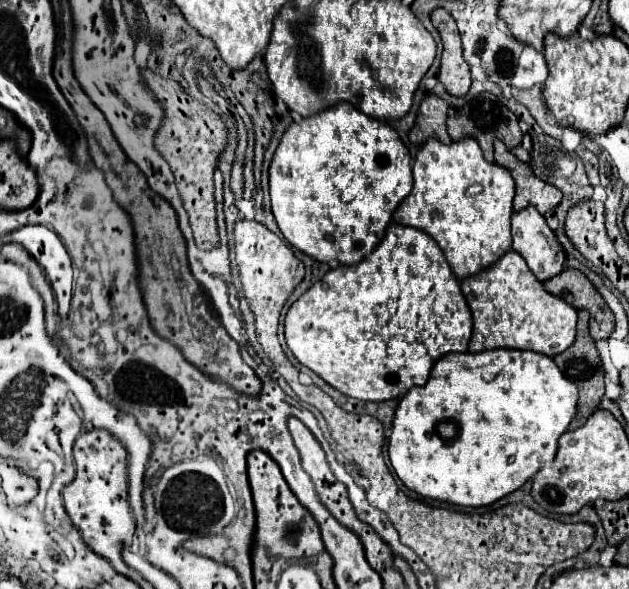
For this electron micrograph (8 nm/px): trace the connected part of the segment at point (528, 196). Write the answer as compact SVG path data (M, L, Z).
M500 140L498 144L494 144L494 152L496 152L496 164L508 168L516 180L516 196L514 196L514 210L522 210L528 206L534 206L540 214L546 214L548 210L556 208L562 200L562 192L540 180L532 168L524 162L520 162Z

